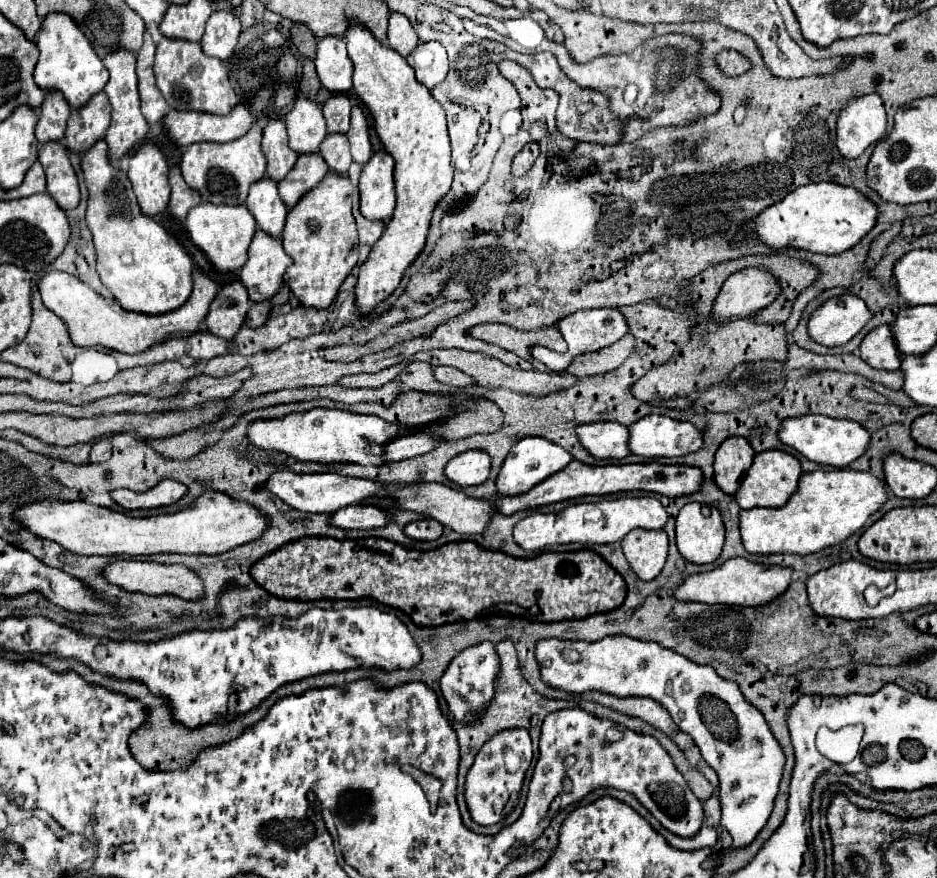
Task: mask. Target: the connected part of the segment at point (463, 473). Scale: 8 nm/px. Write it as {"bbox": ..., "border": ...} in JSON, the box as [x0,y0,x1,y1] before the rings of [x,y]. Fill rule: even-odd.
{"bbox":[444,450,490,486],"border":[[[466,450],[450,460],[444,468],[448,480],[458,486],[476,486],[488,478],[490,472],[490,456],[482,450]]]}

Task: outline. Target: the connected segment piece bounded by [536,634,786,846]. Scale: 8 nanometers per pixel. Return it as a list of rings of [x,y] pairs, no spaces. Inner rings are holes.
[[[606,636],[598,642],[584,642],[584,640],[538,640],[536,642],[536,660],[540,664],[540,676],[542,682],[548,684],[550,688],[564,690],[570,694],[584,694],[590,690],[614,694],[614,696],[646,696],[654,698],[662,708],[666,708],[674,720],[674,724],[688,734],[694,744],[698,746],[702,758],[706,764],[718,774],[720,786],[718,786],[718,798],[720,798],[720,808],[722,808],[722,818],[720,826],[724,826],[732,840],[734,846],[746,846],[754,840],[754,836],[762,830],[766,824],[774,798],[778,794],[778,784],[782,778],[782,768],[784,768],[784,754],[782,748],[778,746],[776,738],[772,736],[764,716],[750,706],[738,684],[720,678],[712,666],[702,666],[696,664],[682,654],[662,648],[656,642],[644,642],[644,640],[634,640],[626,636]],[[562,650],[576,650],[580,654],[580,660],[570,664],[564,658],[560,658]]]

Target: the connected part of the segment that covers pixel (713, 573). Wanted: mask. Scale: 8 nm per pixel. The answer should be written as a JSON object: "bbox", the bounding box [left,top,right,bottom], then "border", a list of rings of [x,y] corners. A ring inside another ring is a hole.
{"bbox":[674,558,792,606],"border":[[[730,558],[722,566],[704,572],[690,574],[676,590],[674,598],[678,602],[702,602],[702,604],[734,604],[734,606],[762,606],[776,596],[780,596],[790,584],[792,568],[754,564],[746,558]]]}

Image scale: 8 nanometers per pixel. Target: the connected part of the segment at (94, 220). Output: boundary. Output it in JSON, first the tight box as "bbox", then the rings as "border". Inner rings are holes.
{"bbox":[80,140,192,314],"border":[[[104,140],[82,154],[80,166],[88,188],[86,224],[94,238],[102,284],[130,312],[164,314],[180,308],[192,292],[190,256],[154,218],[142,214],[126,172],[112,164]]]}

